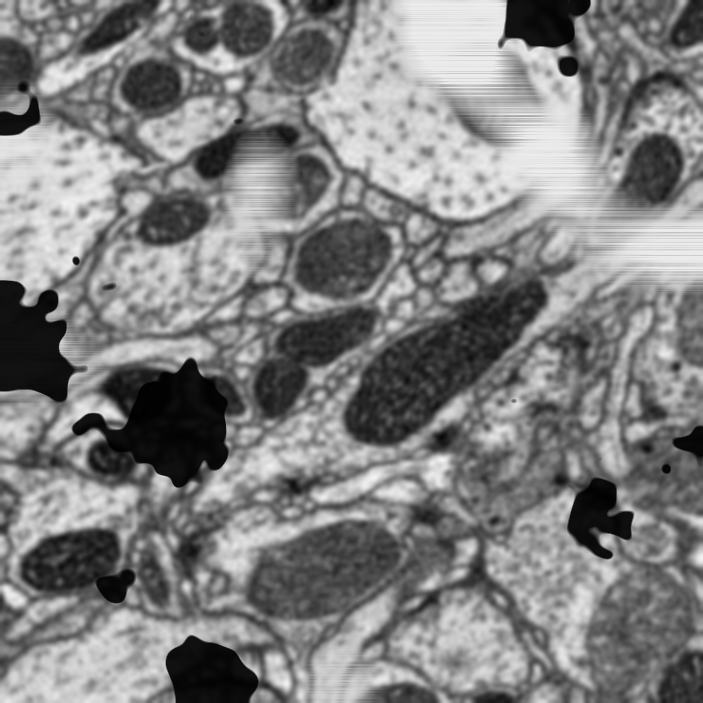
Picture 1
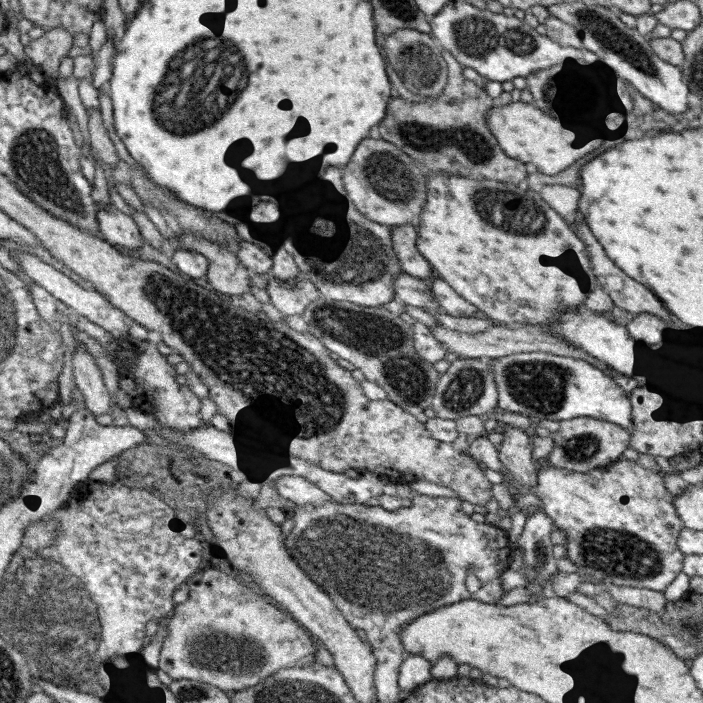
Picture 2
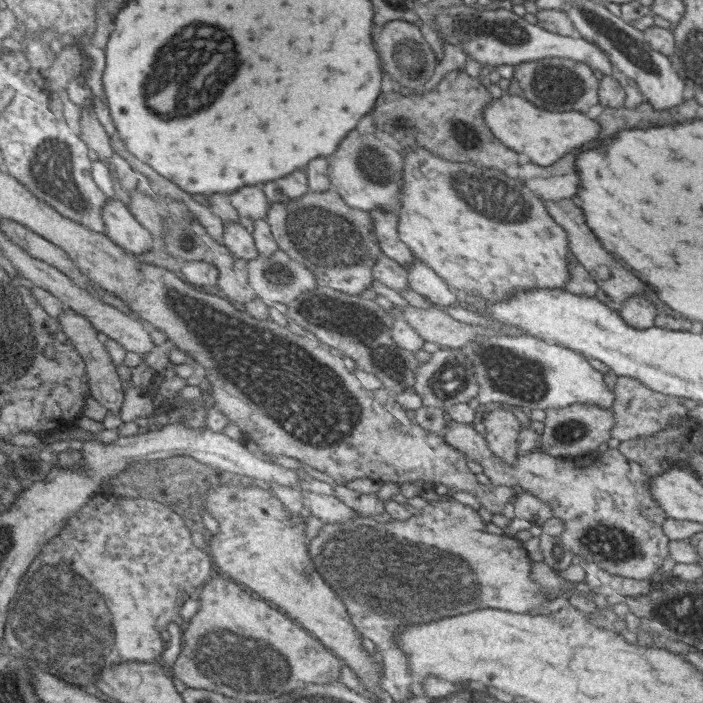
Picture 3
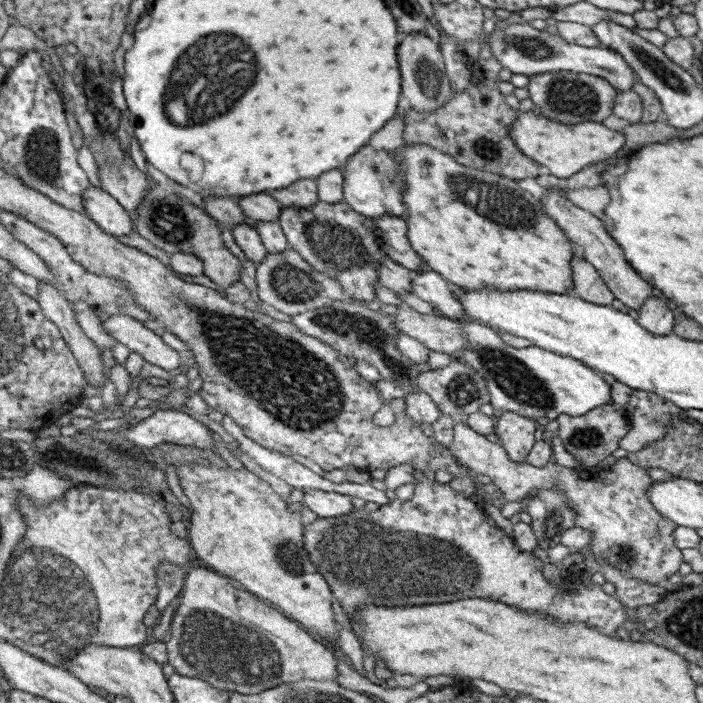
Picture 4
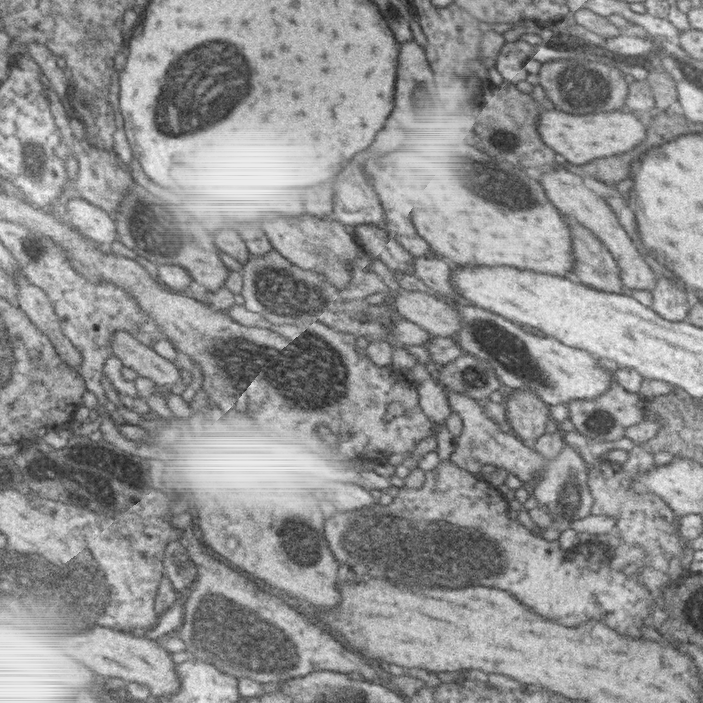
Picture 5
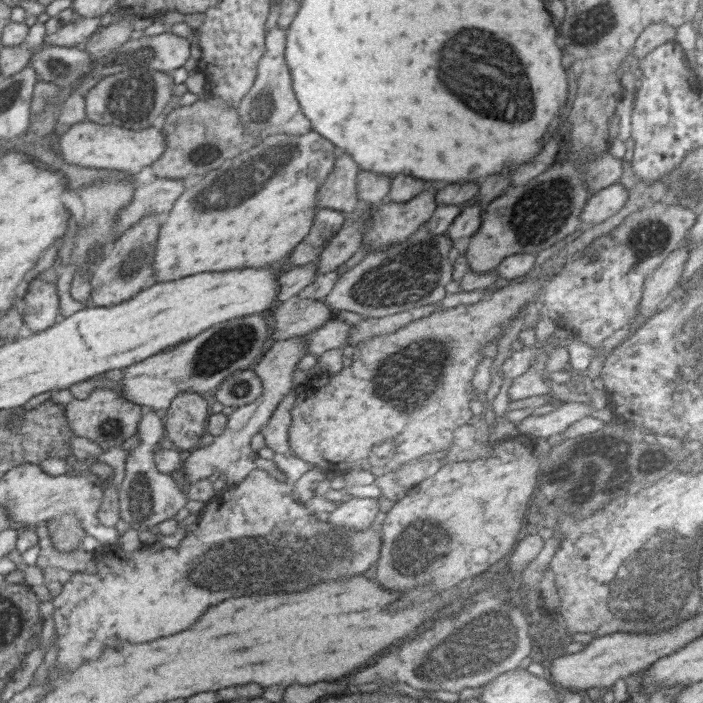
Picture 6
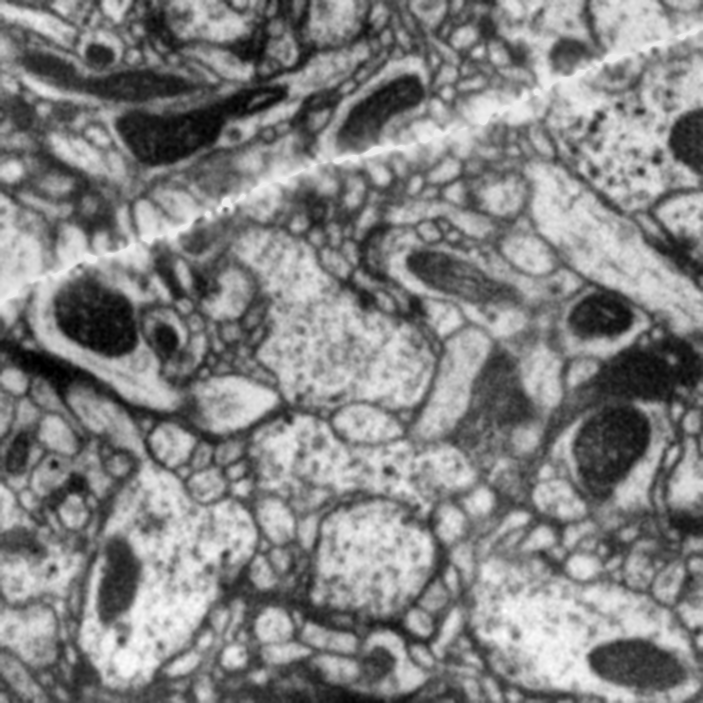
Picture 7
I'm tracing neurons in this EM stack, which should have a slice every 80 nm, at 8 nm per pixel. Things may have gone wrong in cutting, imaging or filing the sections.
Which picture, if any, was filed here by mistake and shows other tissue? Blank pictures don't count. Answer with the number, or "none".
7

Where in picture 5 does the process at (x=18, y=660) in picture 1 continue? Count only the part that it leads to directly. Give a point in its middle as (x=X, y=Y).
(x=439, y=629)

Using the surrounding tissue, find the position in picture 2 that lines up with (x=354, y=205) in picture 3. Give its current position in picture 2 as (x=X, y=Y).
(x=368, y=216)

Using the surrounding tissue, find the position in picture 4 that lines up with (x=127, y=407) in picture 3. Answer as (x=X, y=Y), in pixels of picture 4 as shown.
(x=113, y=396)

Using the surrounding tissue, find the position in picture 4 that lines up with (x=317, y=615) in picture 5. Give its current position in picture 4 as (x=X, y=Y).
(x=306, y=627)

